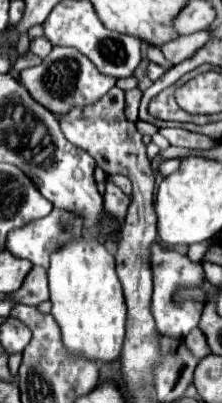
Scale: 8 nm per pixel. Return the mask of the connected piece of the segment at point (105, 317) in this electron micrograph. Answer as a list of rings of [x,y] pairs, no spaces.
[[[81,239],[51,257],[49,267],[51,315],[61,327],[63,345],[71,355],[81,355],[91,361],[113,363],[119,359],[125,339],[127,305],[121,281],[115,273],[113,255],[97,239]]]

